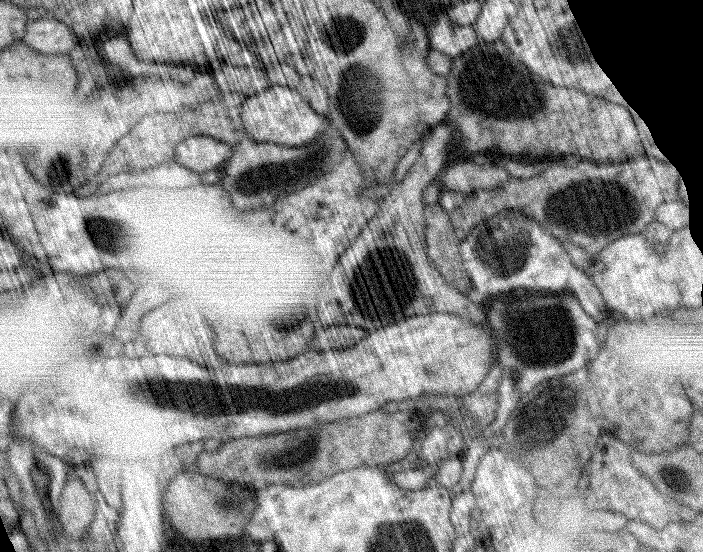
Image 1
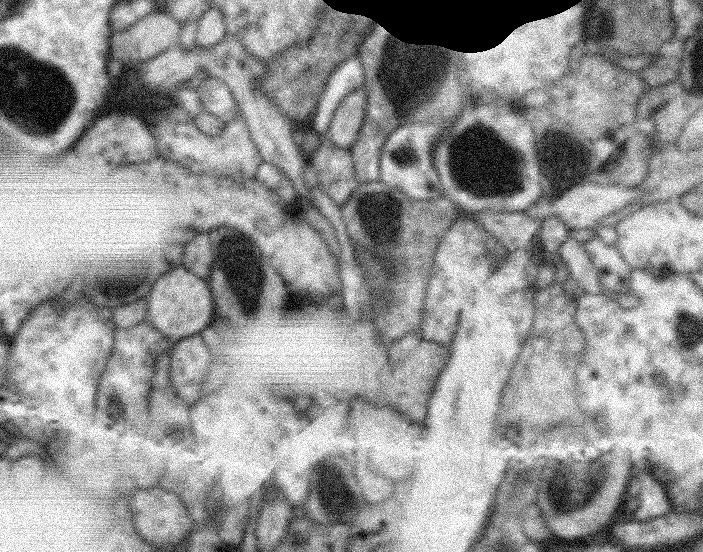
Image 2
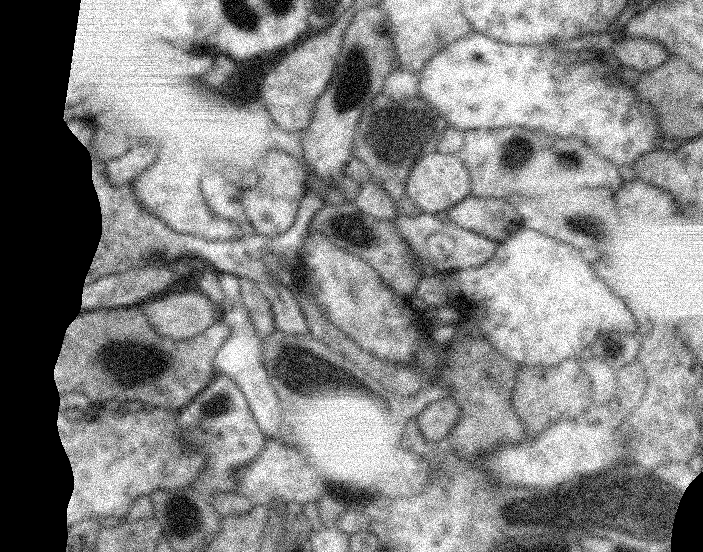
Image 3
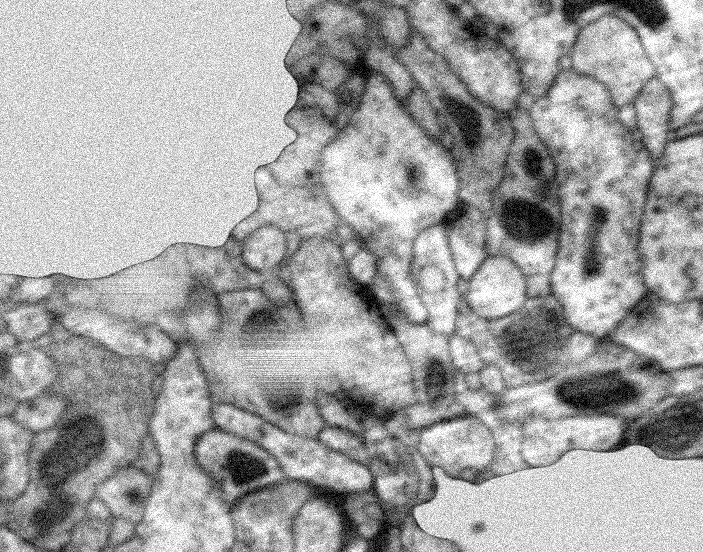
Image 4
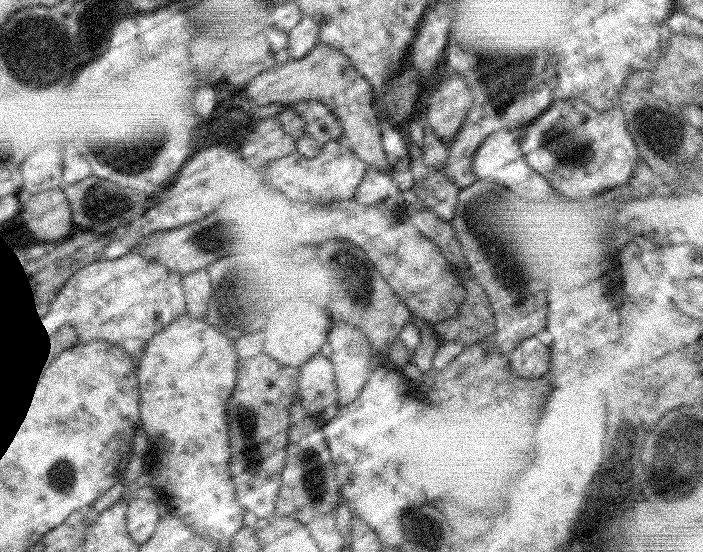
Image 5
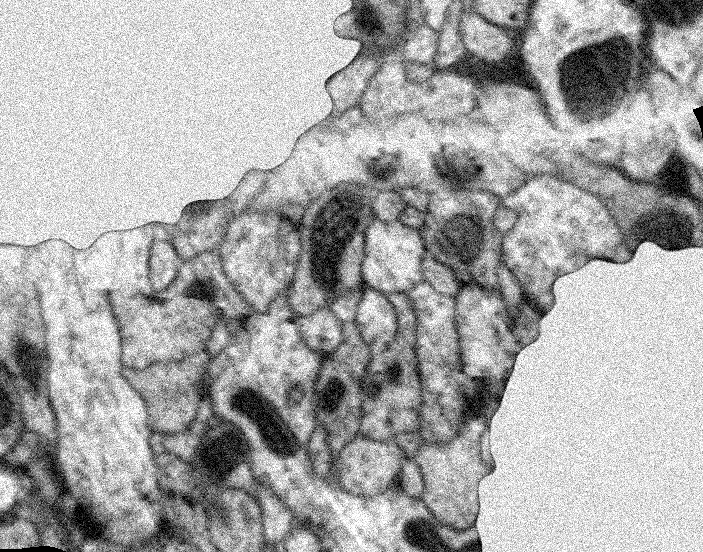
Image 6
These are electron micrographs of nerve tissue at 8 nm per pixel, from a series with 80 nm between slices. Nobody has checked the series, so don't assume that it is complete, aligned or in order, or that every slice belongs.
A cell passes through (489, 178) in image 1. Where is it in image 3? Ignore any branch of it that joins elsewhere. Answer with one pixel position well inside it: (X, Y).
(179, 317)

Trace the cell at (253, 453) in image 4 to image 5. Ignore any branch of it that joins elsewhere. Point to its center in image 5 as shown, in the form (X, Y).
(583, 153)

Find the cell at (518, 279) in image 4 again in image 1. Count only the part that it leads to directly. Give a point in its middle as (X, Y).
(281, 116)

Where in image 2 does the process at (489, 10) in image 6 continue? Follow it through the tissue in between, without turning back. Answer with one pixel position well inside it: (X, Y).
(156, 32)

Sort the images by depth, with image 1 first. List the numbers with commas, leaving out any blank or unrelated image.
1, 6, 2, 5, 3, 4

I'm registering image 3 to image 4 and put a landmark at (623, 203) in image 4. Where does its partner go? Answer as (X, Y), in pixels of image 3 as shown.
(545, 68)

